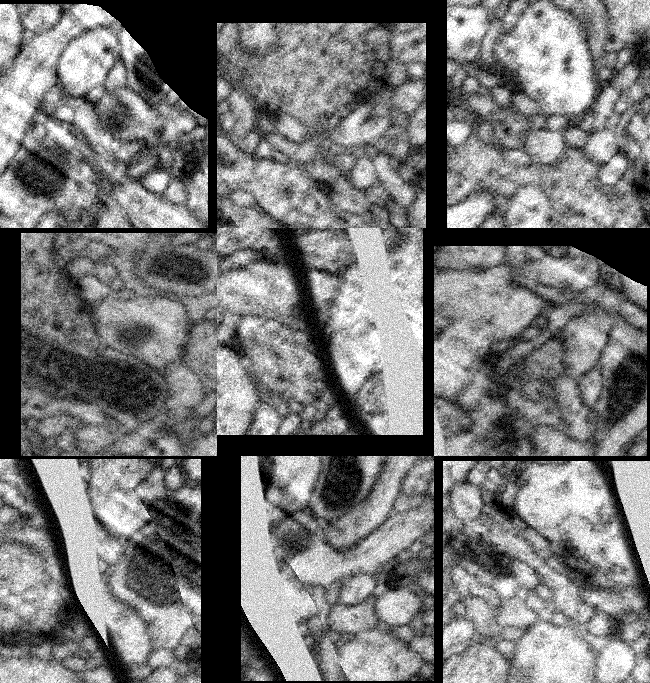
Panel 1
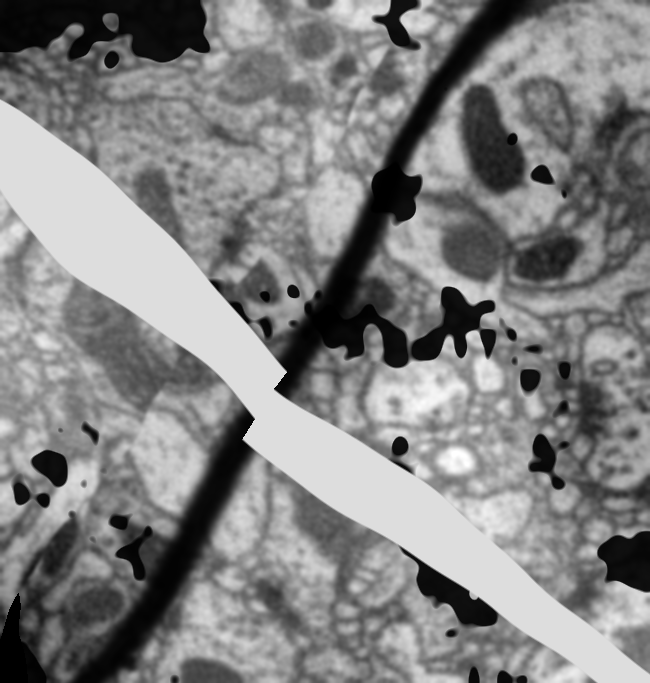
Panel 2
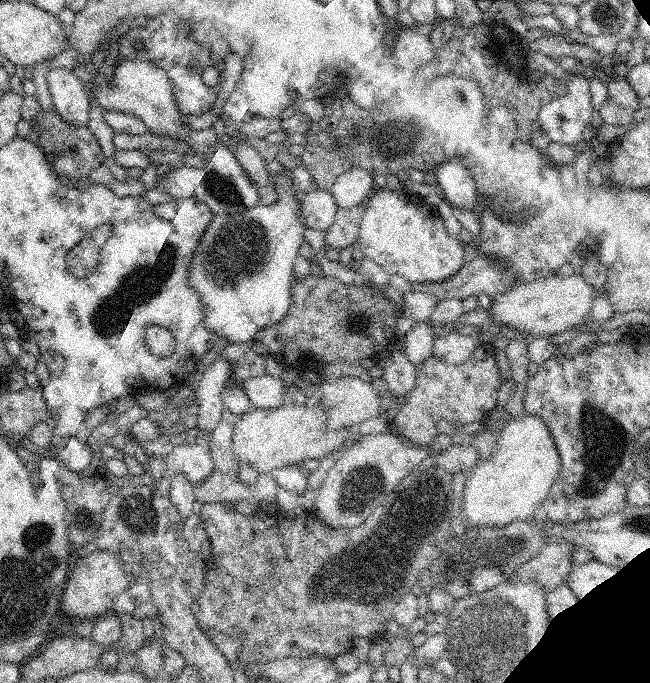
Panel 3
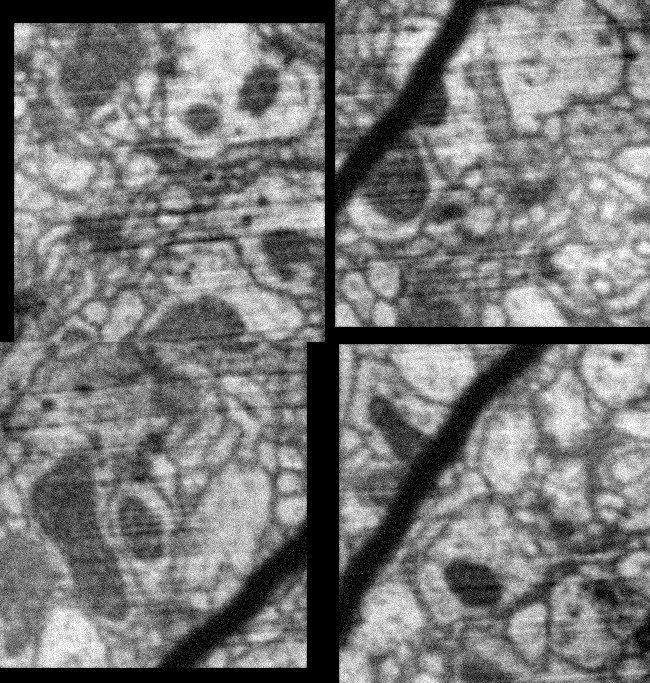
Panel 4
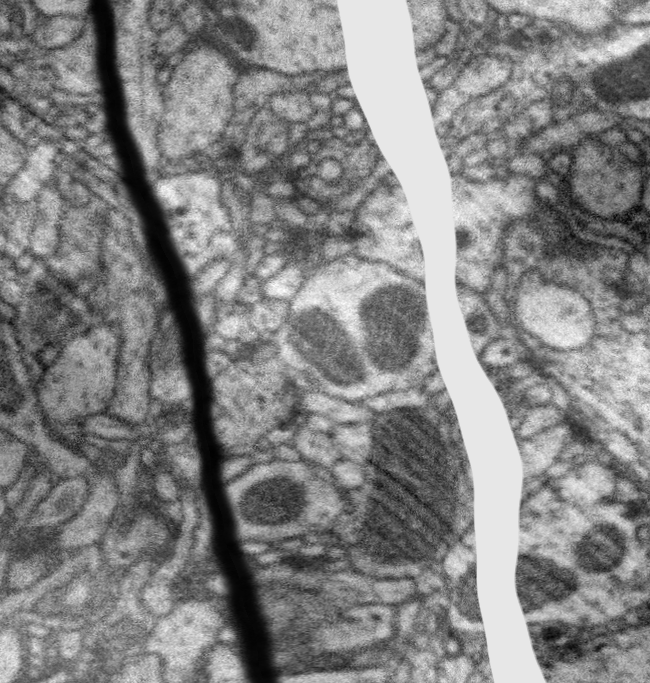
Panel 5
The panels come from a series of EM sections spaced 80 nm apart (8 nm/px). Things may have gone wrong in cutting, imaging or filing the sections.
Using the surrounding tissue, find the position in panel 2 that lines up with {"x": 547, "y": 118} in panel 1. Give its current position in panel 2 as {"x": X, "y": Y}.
{"x": 589, "y": 468}

